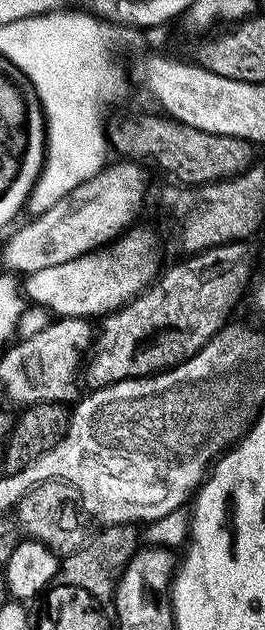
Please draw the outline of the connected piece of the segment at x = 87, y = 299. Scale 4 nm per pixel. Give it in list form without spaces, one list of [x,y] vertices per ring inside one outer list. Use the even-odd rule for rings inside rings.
[[[146,230],[125,232],[116,242],[90,253],[84,253],[70,263],[58,267],[42,267],[27,274],[22,281],[22,293],[31,304],[38,305],[49,314],[61,317],[100,319],[122,308],[131,297],[136,297],[158,276],[156,249]]]

